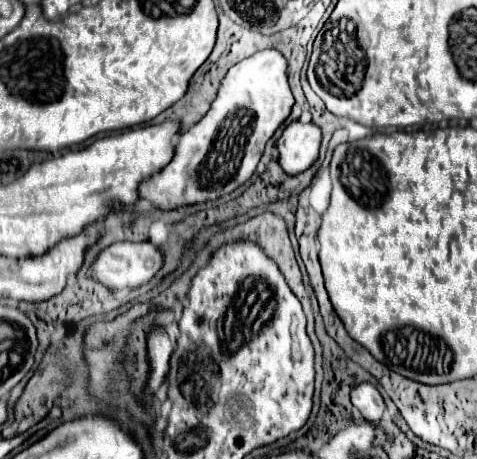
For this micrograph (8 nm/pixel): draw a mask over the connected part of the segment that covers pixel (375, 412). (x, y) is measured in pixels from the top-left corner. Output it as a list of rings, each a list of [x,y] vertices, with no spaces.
[[[372,384],[356,386],[350,396],[352,396],[352,404],[360,410],[364,420],[374,422],[374,424],[380,422],[384,410],[386,410],[386,404],[384,404],[380,392]]]

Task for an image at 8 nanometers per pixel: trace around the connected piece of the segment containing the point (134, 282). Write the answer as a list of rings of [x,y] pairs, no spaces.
[[[116,242],[104,248],[92,264],[94,280],[106,288],[138,288],[150,282],[150,278],[160,270],[162,254],[150,242]]]

